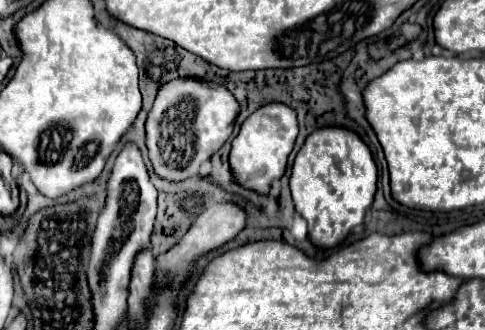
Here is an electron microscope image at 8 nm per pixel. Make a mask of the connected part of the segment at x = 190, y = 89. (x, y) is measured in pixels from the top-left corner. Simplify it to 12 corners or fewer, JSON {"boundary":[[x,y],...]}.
{"boundary":[[216,83],[160,87],[146,121],[154,173],[194,177],[232,135]]}

